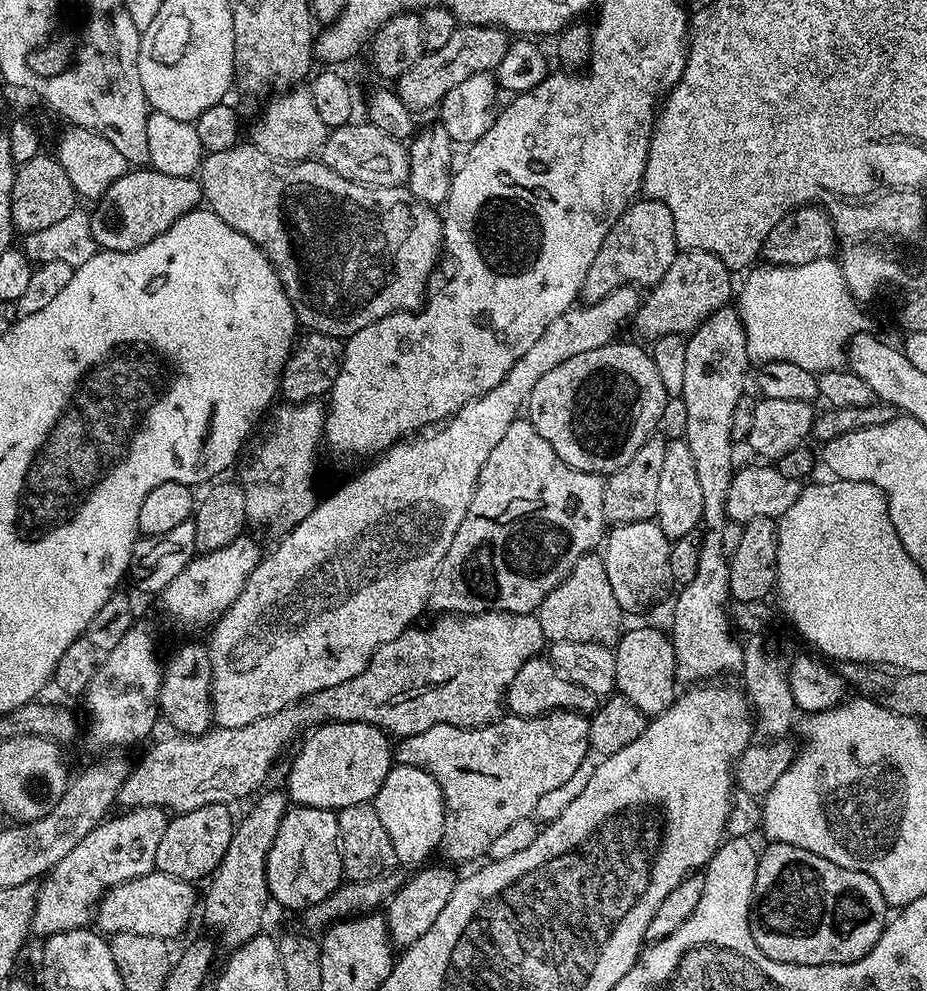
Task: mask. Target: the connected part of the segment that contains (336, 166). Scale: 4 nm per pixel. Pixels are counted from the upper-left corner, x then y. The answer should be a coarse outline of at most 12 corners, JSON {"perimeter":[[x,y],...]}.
{"perimeter":[[374,122],[333,127],[318,156],[350,182],[408,182],[409,149]]}

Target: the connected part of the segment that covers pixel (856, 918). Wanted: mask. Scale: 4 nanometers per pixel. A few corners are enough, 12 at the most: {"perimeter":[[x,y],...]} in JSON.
{"perimeter":[[767,845],[752,933],[787,964],[849,964],[890,906],[870,874]]}

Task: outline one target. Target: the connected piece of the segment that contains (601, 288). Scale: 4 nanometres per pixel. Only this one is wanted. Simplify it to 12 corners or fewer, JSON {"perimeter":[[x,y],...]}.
{"perimeter":[[637,199],[586,270],[591,302],[651,289],[678,255],[674,218]]}

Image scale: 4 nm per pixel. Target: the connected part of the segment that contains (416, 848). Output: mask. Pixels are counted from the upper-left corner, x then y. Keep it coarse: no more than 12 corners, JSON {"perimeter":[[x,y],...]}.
{"perimeter":[[397,763],[374,807],[403,863],[439,849],[440,783]]}

